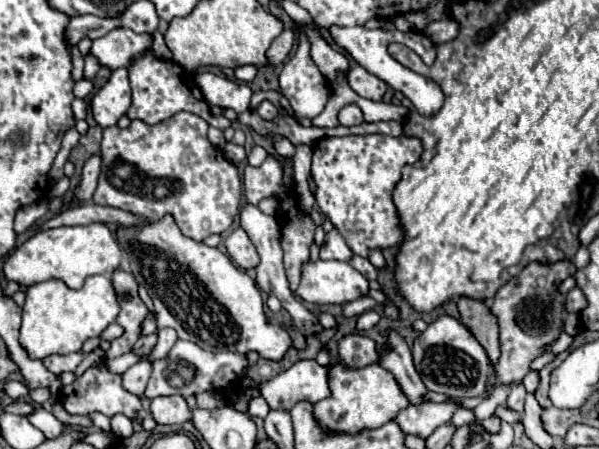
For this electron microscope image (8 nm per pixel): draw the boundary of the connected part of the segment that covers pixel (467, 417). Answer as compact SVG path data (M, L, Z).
M459 408L451 418L451 422L455 422L455 426L465 426L465 424L471 424L473 420L475 420L475 414L469 408Z

